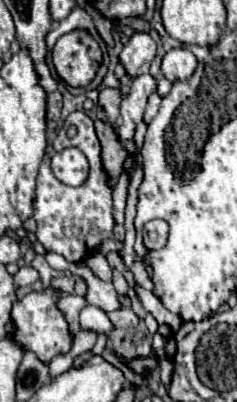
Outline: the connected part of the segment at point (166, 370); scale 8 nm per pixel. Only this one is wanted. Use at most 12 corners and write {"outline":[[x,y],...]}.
{"outline":[[162,359],[159,364],[161,382],[170,384],[173,374],[173,361]]}

